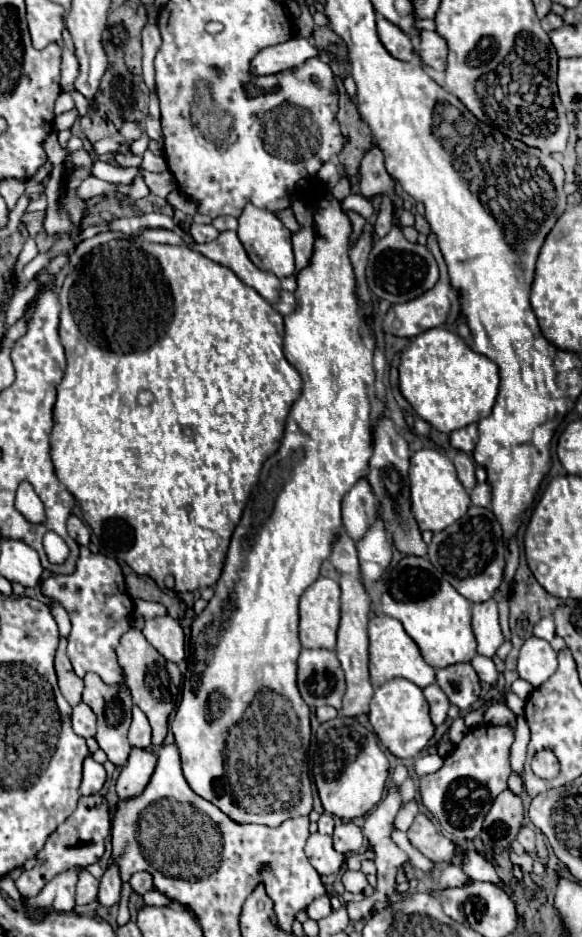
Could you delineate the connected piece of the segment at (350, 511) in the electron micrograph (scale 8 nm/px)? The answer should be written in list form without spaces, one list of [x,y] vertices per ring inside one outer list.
[[[361,479],[343,499],[343,527],[353,543],[365,537],[367,529],[377,519],[377,505],[367,479]]]

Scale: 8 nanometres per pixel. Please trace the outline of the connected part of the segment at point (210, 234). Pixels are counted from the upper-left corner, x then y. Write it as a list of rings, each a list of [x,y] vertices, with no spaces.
[[[193,223],[191,225],[191,237],[195,239],[195,243],[207,243],[207,241],[213,241],[213,239],[217,239],[217,235],[219,235],[219,231],[213,227],[213,225],[197,225],[197,223]]]

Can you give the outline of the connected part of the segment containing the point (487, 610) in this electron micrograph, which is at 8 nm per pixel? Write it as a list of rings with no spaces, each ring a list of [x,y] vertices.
[[[495,599],[473,605],[473,633],[477,637],[477,653],[493,657],[503,643]]]

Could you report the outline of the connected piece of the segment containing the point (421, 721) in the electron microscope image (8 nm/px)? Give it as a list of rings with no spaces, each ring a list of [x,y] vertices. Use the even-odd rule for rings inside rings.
[[[391,679],[375,689],[369,709],[369,721],[383,747],[401,759],[419,755],[435,733],[435,725],[429,715],[429,703],[425,701],[423,691],[407,679]]]

